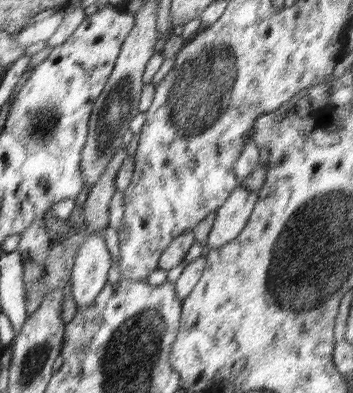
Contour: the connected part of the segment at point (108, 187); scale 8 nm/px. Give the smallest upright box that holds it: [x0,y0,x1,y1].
[82,146,127,231]

